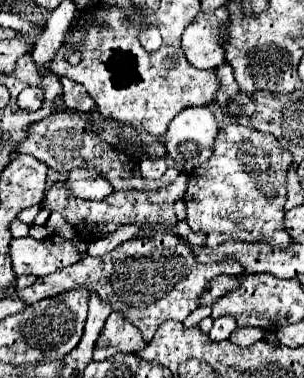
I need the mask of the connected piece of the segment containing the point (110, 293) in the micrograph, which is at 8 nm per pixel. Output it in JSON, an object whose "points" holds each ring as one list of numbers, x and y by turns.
{"points":[[155,233,149,239,125,241,115,251,103,257,85,255,81,263,55,271,53,275,45,275,45,279,37,279,31,287,21,289,17,293,25,297,25,301,31,305,39,299,55,297,65,291,85,287,91,293,97,293,105,303,109,303,113,311,119,311,119,315,129,319,149,343,163,321,183,321,197,307,201,293,215,275,239,273,243,271,233,261,211,265,197,263,183,237,177,237,173,233]]}

